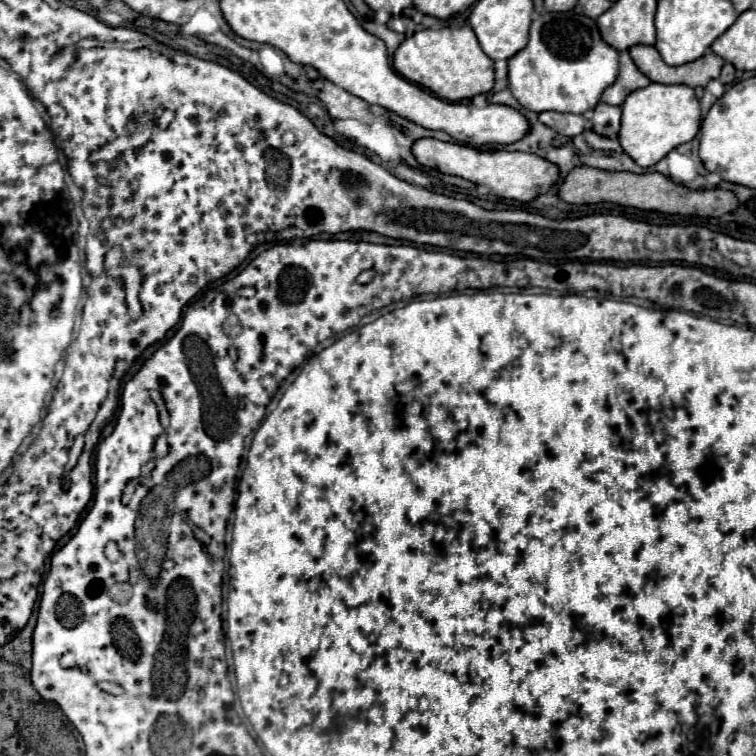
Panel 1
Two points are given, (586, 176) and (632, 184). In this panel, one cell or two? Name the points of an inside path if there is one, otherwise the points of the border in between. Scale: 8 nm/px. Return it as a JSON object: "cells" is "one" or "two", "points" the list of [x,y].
{"cells":"one","points":[[629,181]]}

